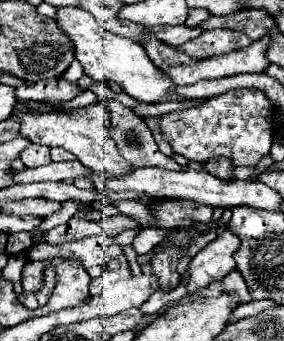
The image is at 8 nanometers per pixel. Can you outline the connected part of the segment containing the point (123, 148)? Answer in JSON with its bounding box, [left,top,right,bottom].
[109,104,183,170]

